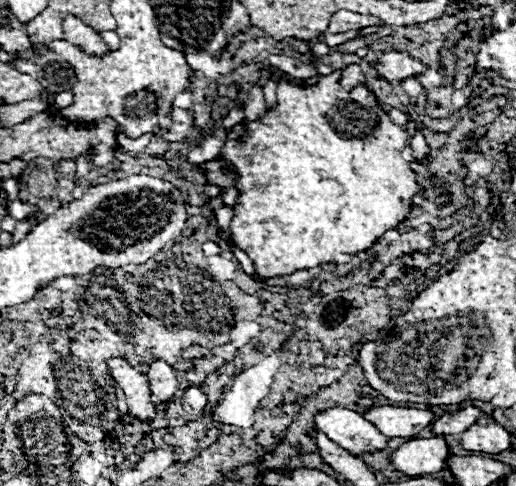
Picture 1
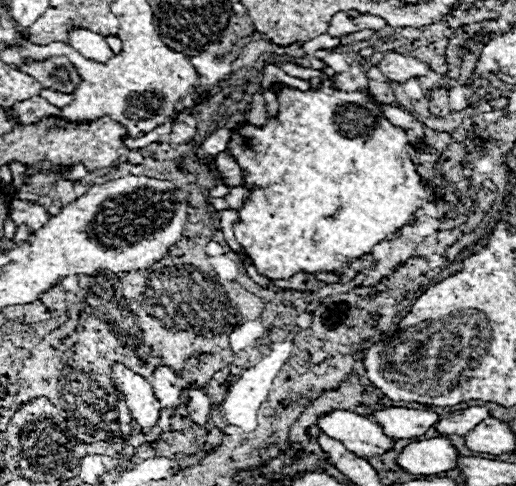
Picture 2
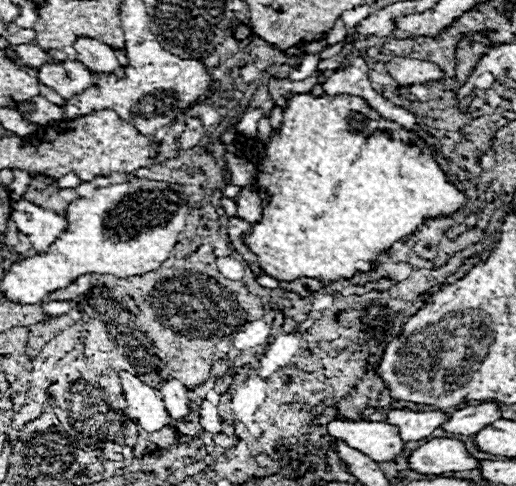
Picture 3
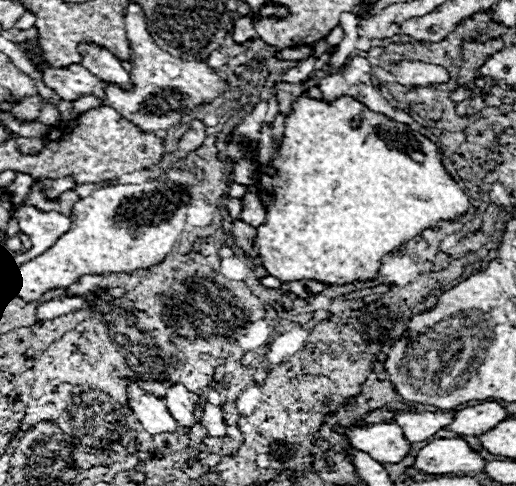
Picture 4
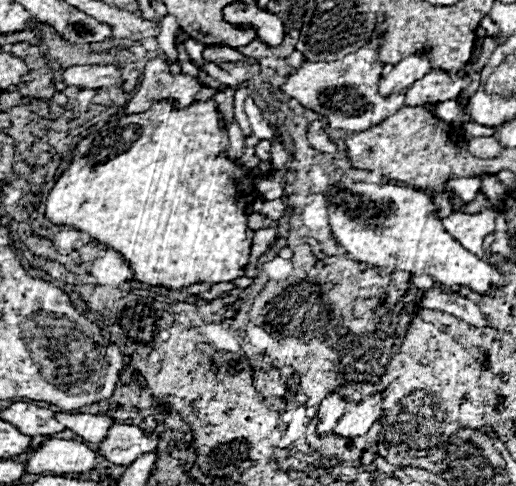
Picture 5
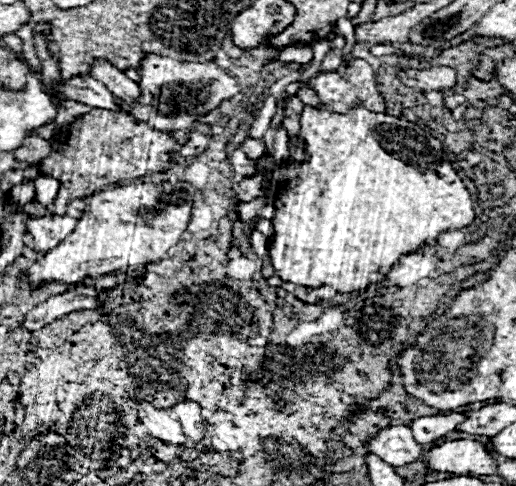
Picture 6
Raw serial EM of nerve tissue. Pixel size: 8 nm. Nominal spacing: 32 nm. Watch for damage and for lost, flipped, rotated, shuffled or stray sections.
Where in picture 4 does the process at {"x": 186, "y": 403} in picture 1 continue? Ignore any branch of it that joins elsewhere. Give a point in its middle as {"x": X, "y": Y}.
{"x": 215, "y": 419}

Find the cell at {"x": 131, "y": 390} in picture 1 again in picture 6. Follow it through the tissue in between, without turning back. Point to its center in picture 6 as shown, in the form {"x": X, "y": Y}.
{"x": 160, "y": 425}

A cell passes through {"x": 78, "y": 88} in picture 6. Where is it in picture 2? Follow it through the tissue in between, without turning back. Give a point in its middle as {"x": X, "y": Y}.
{"x": 57, "y": 73}

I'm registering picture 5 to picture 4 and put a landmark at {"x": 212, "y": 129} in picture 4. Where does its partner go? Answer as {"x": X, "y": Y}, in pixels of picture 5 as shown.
{"x": 303, "y": 129}

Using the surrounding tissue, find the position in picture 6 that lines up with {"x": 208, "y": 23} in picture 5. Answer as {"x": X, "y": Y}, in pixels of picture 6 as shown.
{"x": 307, "y": 23}

